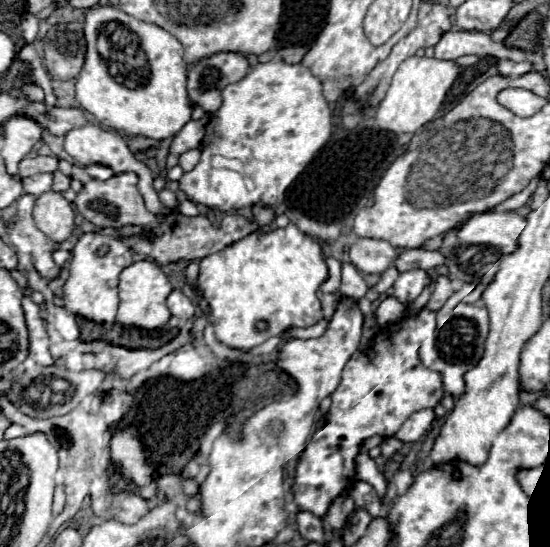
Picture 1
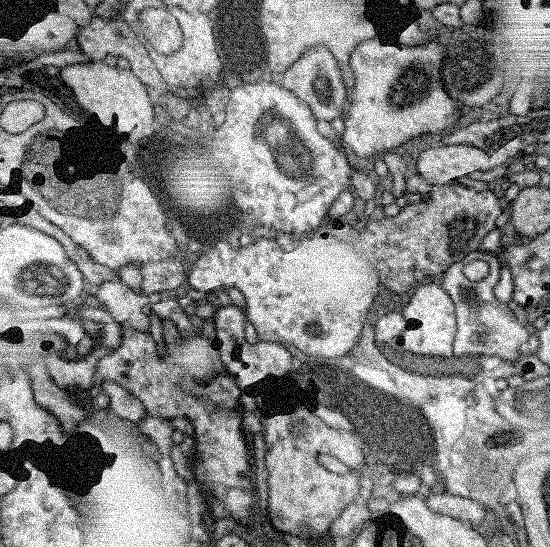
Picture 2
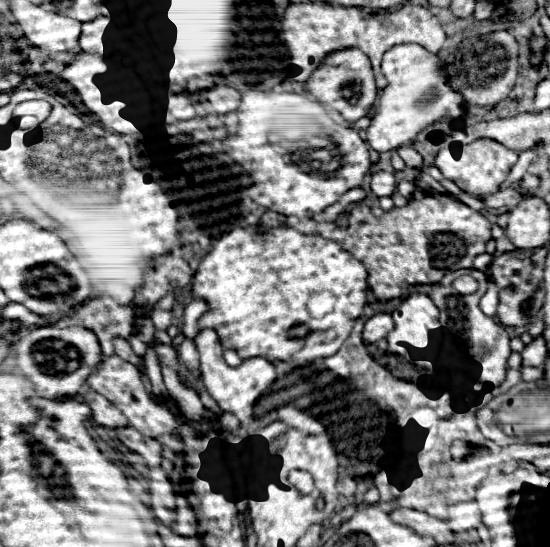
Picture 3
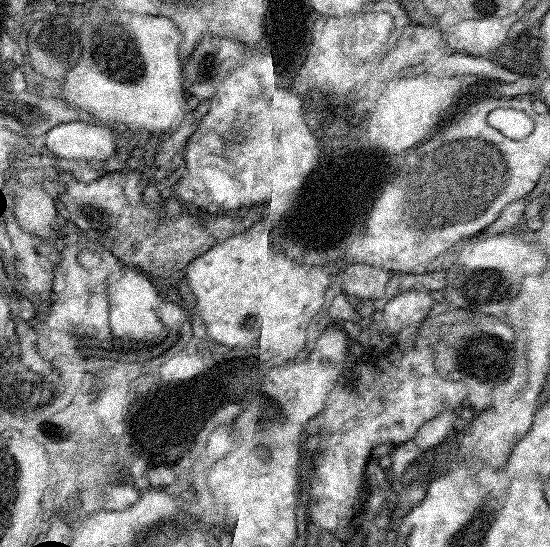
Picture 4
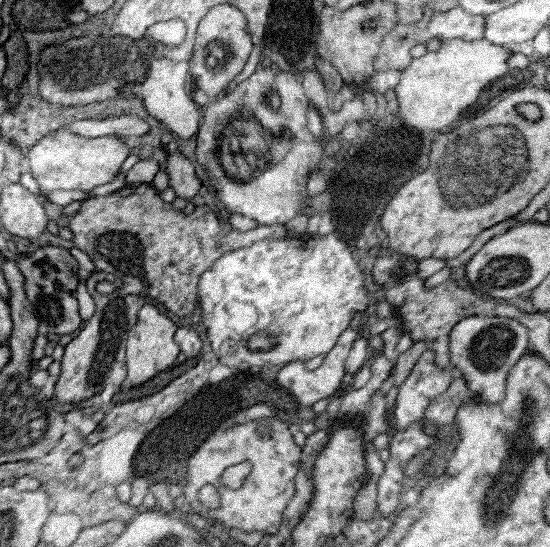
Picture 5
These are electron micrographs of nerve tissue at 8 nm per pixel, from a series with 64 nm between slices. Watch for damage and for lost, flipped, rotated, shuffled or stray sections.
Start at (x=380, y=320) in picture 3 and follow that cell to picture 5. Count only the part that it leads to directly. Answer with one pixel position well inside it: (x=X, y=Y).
(x=189, y=342)

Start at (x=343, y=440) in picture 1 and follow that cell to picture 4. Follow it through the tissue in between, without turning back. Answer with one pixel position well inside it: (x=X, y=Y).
(x=406, y=390)

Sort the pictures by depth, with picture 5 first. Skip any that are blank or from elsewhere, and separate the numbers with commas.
5, 3, 2, 4, 1

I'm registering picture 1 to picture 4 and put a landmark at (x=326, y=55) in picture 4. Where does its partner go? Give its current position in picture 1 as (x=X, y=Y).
(x=353, y=35)

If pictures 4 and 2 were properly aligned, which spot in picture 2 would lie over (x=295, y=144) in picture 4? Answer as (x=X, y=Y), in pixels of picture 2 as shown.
(x=237, y=137)

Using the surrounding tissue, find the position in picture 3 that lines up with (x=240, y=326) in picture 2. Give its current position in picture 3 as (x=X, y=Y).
(x=225, y=344)

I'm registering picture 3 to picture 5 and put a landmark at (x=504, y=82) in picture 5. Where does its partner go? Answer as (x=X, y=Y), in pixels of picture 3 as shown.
(x=52, y=86)

